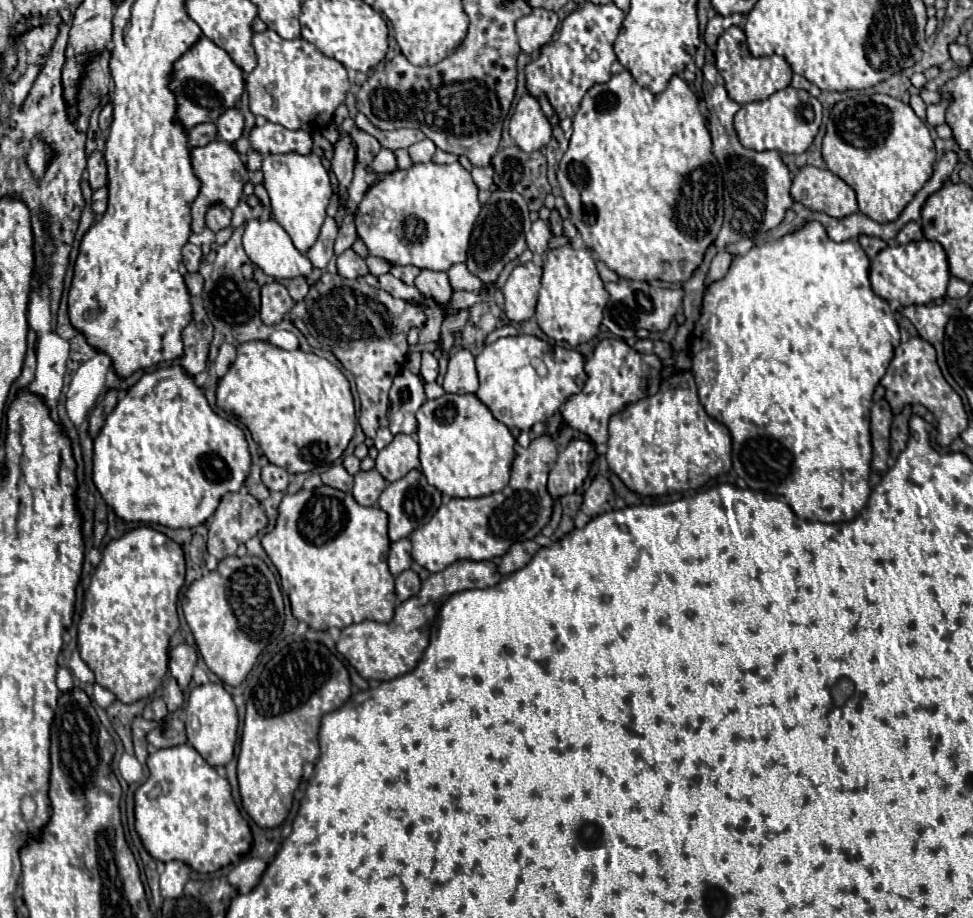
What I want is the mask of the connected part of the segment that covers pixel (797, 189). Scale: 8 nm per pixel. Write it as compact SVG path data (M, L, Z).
M802 166L798 170L798 174L792 180L792 190L790 190L794 202L802 202L806 208L810 210L818 210L824 212L828 216L840 218L840 216L850 216L854 212L858 212L858 202L856 202L856 194L854 190L840 180L836 174L832 174L826 168L816 168L816 166Z

